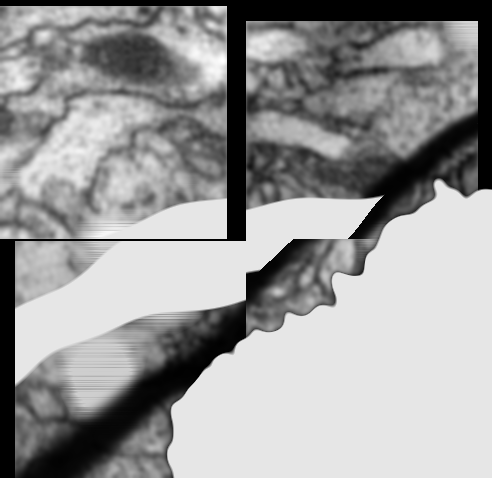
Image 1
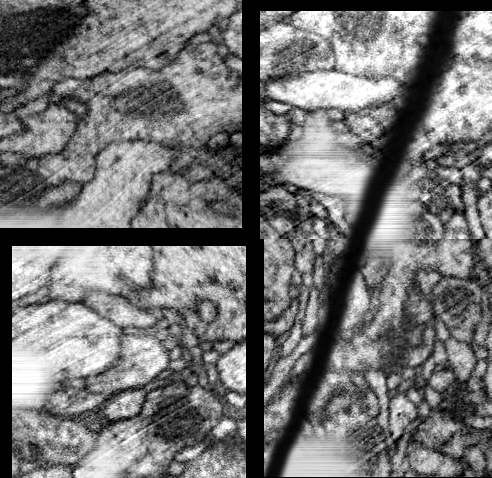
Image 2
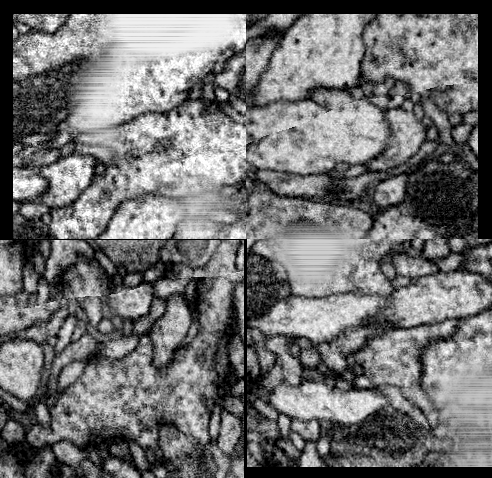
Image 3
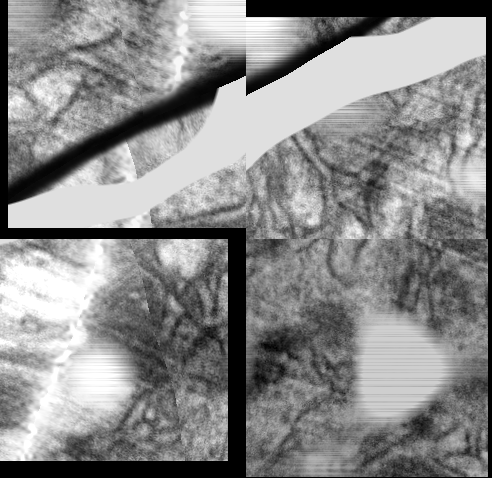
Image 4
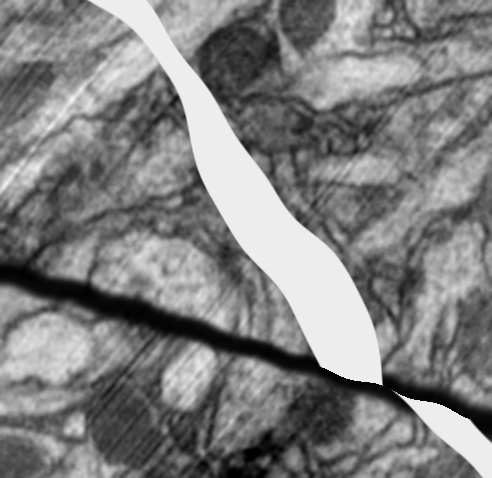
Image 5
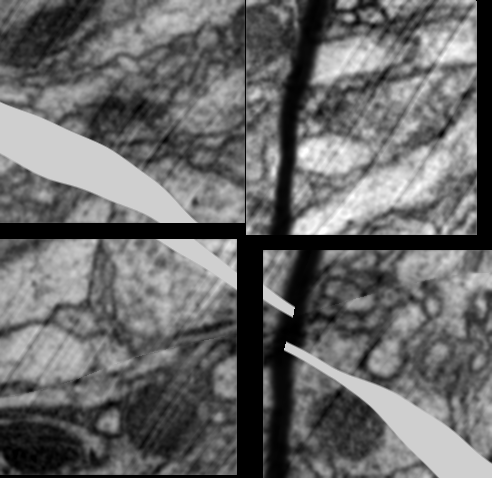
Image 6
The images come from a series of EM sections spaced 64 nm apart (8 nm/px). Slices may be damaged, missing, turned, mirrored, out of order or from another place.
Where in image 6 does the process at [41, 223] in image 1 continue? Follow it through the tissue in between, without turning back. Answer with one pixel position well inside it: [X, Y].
[80, 320]

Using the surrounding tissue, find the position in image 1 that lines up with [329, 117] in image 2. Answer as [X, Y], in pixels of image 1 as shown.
[287, 74]

